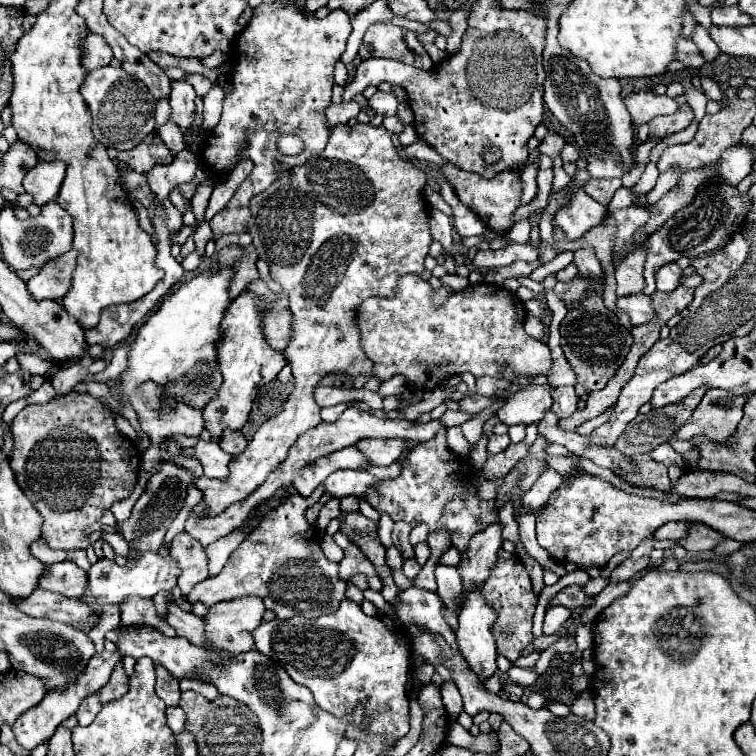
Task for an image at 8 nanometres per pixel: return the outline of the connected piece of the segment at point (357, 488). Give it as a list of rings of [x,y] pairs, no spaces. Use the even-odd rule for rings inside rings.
[[[341,470],[341,472],[333,472],[333,476],[329,476],[323,482],[323,486],[325,492],[331,494],[333,498],[343,498],[343,496],[363,496],[367,488],[375,486],[377,482],[379,480],[369,472]]]

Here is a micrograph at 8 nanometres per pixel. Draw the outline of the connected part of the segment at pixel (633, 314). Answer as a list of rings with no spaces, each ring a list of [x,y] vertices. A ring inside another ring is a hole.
[[[641,294],[641,296],[623,296],[623,298],[617,300],[617,306],[629,314],[633,326],[647,324],[657,314],[655,308],[653,308],[651,296],[645,296],[645,294]]]

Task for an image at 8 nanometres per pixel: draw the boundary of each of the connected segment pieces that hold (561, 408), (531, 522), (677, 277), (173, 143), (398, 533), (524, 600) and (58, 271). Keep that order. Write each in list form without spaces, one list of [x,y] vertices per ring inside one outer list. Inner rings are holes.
[[[565,386],[565,388],[555,388],[553,390],[553,410],[557,412],[557,416],[559,418],[567,418],[567,416],[571,416],[575,410],[577,410],[577,402],[579,402],[579,398],[575,396],[575,390],[573,390],[573,386]]]
[[[519,514],[519,516],[515,516],[517,518],[517,524],[519,524],[519,538],[521,538],[521,542],[523,542],[523,546],[525,546],[525,550],[527,550],[527,554],[531,554],[545,570],[553,570],[555,574],[559,574],[559,576],[563,576],[565,574],[565,570],[563,570],[563,566],[561,564],[557,564],[557,562],[553,562],[551,560],[551,556],[547,556],[545,552],[543,552],[543,548],[537,544],[537,540],[535,540],[535,514]]]
[[[671,262],[671,264],[665,264],[657,274],[657,292],[673,292],[679,284],[681,284],[681,278],[683,278],[683,270]]]
[[[167,118],[167,122],[157,130],[157,134],[165,140],[165,144],[169,144],[169,148],[173,148],[175,154],[177,154],[181,148],[185,148],[181,126],[179,126],[173,118]]]
[[[397,521],[394,524],[391,534],[393,544],[401,550],[404,560],[415,557],[414,547],[409,542],[411,530],[412,527],[409,524],[403,521]]]
[[[501,550],[497,554],[495,568],[489,574],[489,578],[483,582],[481,590],[483,590],[485,600],[497,610],[497,622],[493,624],[493,636],[495,636],[499,654],[507,656],[509,660],[517,660],[521,656],[521,652],[533,642],[531,626],[533,626],[533,612],[537,606],[537,596],[533,594],[529,574],[527,574],[521,558],[517,554]],[[503,628],[507,628],[509,632],[503,632]]]
[[[69,250],[63,256],[49,260],[41,272],[27,282],[35,300],[63,300],[63,296],[71,290],[71,274],[75,270],[77,254],[77,250]]]

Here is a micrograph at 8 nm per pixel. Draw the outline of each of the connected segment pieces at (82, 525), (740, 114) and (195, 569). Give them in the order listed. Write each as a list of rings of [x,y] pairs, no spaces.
[[[69,392],[65,396],[57,396],[53,398],[51,402],[47,404],[29,404],[25,406],[11,422],[11,432],[13,432],[13,438],[15,438],[15,446],[13,446],[13,454],[11,454],[11,470],[15,472],[15,478],[17,478],[17,484],[21,486],[21,490],[25,492],[25,496],[35,504],[35,508],[41,512],[43,516],[43,526],[41,526],[41,536],[49,542],[51,548],[59,548],[59,550],[87,550],[89,546],[89,532],[87,528],[91,528],[95,522],[101,520],[101,516],[111,510],[111,506],[115,502],[121,502],[125,498],[131,496],[133,488],[135,488],[135,482],[137,482],[137,474],[139,474],[139,462],[141,462],[141,452],[139,448],[133,444],[133,452],[131,452],[131,440],[127,436],[123,436],[117,428],[115,428],[115,420],[111,416],[111,412],[107,408],[101,406],[101,402],[95,398],[95,396],[89,396],[89,394],[75,394],[75,392]]]
[[[739,100],[739,102],[719,110],[713,116],[707,114],[699,122],[699,130],[697,130],[697,134],[695,134],[695,138],[691,142],[675,144],[675,146],[667,146],[665,148],[665,152],[661,154],[661,158],[657,162],[659,172],[665,172],[665,170],[673,168],[673,170],[679,170],[679,174],[683,176],[685,172],[703,170],[703,168],[711,168],[711,166],[719,164],[721,152],[725,152],[731,146],[739,146],[741,144],[741,134],[743,134],[743,130],[747,126],[753,124],[753,116],[755,116],[755,102],[749,102],[749,100]]]
[[[181,532],[171,540],[169,554],[171,554],[171,558],[177,560],[177,566],[181,570],[177,584],[183,594],[189,594],[197,582],[201,582],[209,576],[207,554],[205,554],[203,546],[187,532]]]

